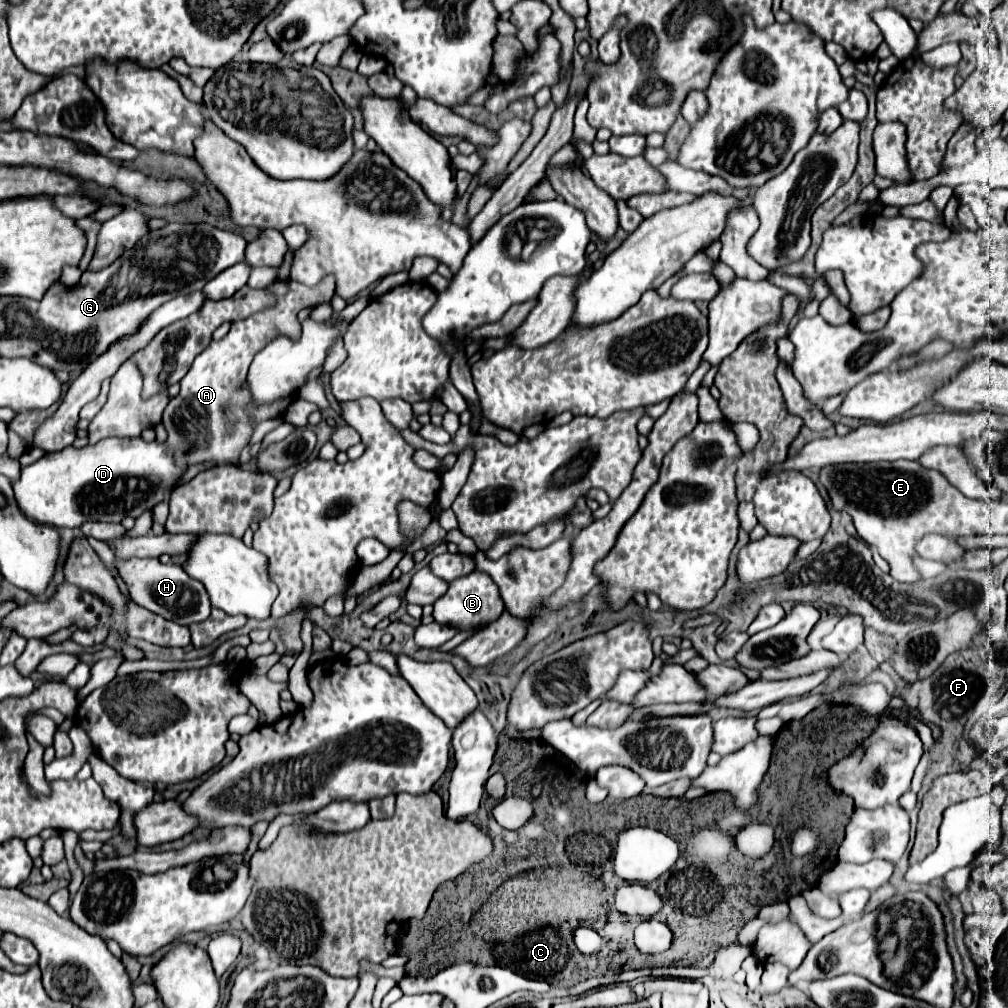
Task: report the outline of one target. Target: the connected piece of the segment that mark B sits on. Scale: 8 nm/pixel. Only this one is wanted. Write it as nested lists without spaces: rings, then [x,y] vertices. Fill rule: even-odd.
[[[471,572],[463,578],[457,578],[451,582],[447,594],[443,598],[439,598],[433,604],[433,616],[439,624],[449,624],[455,626],[457,630],[469,630],[473,626],[487,626],[493,620],[499,618],[499,614],[503,612],[503,600],[499,598],[499,590],[495,586],[495,582],[491,582],[489,574],[483,572]]]

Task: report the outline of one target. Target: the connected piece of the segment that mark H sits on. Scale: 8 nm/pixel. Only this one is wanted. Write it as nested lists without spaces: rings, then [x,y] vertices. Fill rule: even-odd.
[[[129,558],[129,560],[117,560],[117,570],[123,582],[129,586],[131,600],[137,602],[139,606],[163,618],[175,620],[177,624],[183,626],[203,622],[209,618],[211,602],[207,602],[207,590],[203,590],[203,584],[199,580],[189,578],[181,566],[173,562],[161,564],[157,558],[145,558],[145,560]]]

